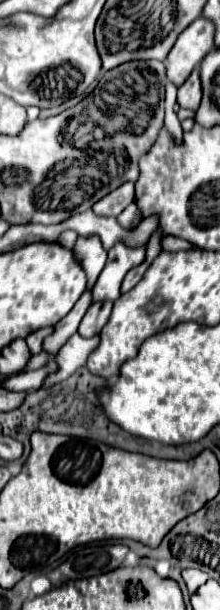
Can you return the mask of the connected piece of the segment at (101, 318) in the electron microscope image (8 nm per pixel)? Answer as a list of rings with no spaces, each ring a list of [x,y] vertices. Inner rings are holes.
[[[111,301],[95,302],[93,306],[89,307],[89,310],[83,317],[78,333],[85,338],[98,335],[101,332],[101,328],[107,323],[112,308],[113,302]]]

